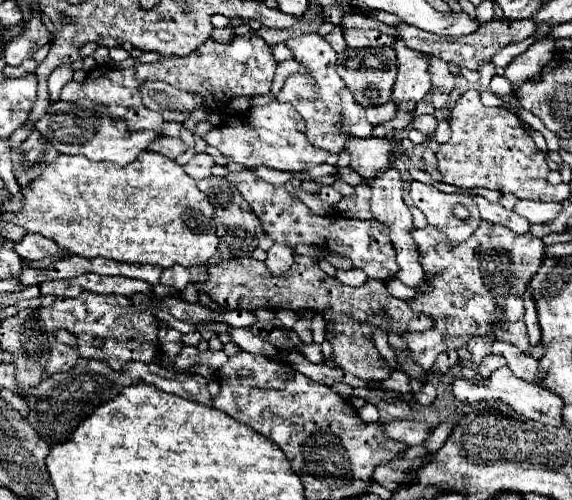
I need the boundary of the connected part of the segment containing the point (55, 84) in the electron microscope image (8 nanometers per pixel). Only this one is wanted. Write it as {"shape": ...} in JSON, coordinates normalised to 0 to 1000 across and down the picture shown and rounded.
{"shape":[[[108,128],[101,132],[91,148],[87,148],[87,160],[84,160],[84,176],[87,176],[87,192],[94,200],[105,196],[105,180],[112,176],[112,168],[119,168],[129,152],[129,136],[122,128]]]}

